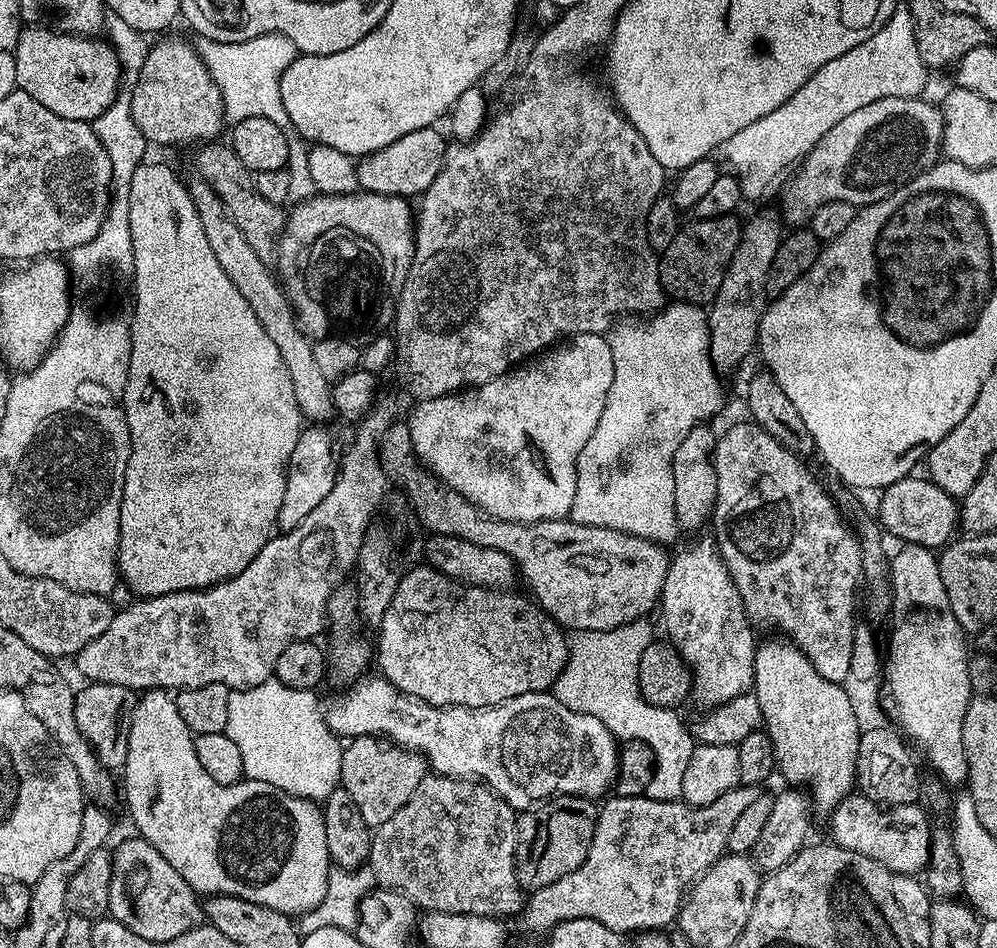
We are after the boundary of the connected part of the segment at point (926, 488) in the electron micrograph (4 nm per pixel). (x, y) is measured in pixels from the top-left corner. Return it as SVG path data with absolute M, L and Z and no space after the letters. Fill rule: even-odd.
M904 476L879 493L878 523L889 537L897 536L904 544L918 544L923 548L940 550L957 535L960 522L958 500L946 494L946 490L939 488L933 480L920 476Z

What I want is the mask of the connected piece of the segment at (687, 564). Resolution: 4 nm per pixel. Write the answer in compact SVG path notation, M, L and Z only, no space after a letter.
M711 535L703 536L696 538L701 540L694 541L689 548L682 549L677 556L675 553L669 559L658 612L664 615L664 628L669 636L667 639L692 670L691 699L697 700L701 709L711 710L753 691L754 658L758 639L752 633L754 625L744 608L742 594L738 594L738 586L734 584L734 578L730 578L730 570L716 549L715 539Z

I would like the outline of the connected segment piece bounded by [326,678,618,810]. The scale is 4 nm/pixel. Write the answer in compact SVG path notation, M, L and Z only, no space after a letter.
M361 678L355 684L345 687L341 696L333 698L329 704L326 704L326 721L330 731L334 732L340 738L355 738L357 736L378 736L391 743L397 744L400 748L405 748L411 752L416 752L424 757L427 761L429 769L438 776L453 776L458 780L475 780L481 784L487 785L505 800L510 807L517 810L527 810L533 807L534 802L547 802L557 796L582 796L585 798L603 797L604 791L611 789L616 782L616 767L618 766L618 742L612 737L610 732L606 730L606 726L602 726L602 722L598 722L598 718L594 718L588 714L578 714L574 710L570 710L566 706L562 706L556 702L555 695L551 691L546 692L527 692L513 700L507 700L505 704L500 704L496 708L435 708L433 704L423 704L421 700L413 700L411 696L404 695L399 692L389 680L383 678L375 678L376 680L368 680L369 678Z

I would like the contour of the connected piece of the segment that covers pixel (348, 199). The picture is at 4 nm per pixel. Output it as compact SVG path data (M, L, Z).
M357 190L346 196L326 196L317 194L309 200L301 200L296 208L284 221L284 230L280 233L278 255L274 260L274 268L278 273L278 279L292 303L292 311L296 313L297 321L301 325L309 326L316 320L318 305L307 291L301 290L294 282L294 269L292 260L296 260L296 252L301 252L300 244L312 240L320 228L328 228L332 224L344 224L356 232L361 232L370 241L373 252L380 258L380 271L386 278L388 292L399 293L404 285L406 274L410 270L410 262L414 254L416 237L414 235L414 208L403 196L387 196Z

